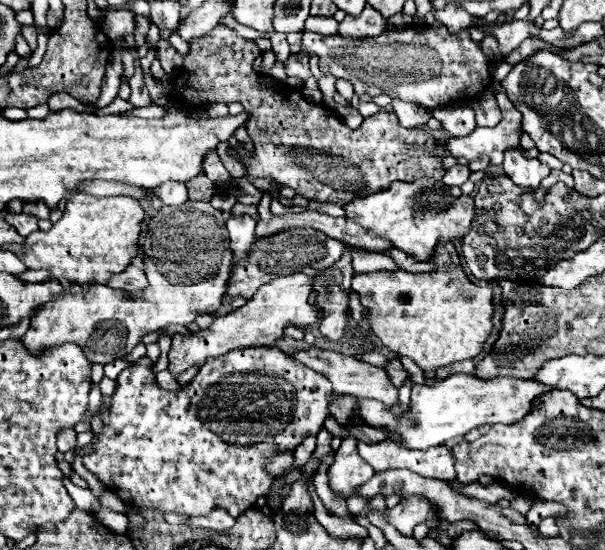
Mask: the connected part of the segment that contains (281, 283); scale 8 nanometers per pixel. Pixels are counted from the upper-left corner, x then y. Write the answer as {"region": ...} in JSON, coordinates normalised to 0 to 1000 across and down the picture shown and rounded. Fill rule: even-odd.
{"region":[[[486,496],[473,504],[456,504],[450,515],[440,515],[423,529],[423,536],[397,562],[387,562],[367,576],[357,576],[344,598],[334,598],[321,609],[288,609],[284,631],[278,638],[278,675],[294,685],[314,667],[334,667],[344,649],[360,649],[387,635],[433,631],[453,627],[463,613],[469,613],[469,591],[483,587],[489,595],[509,595],[526,584],[522,558],[509,551],[509,536],[516,525],[516,504],[502,496]]]}

